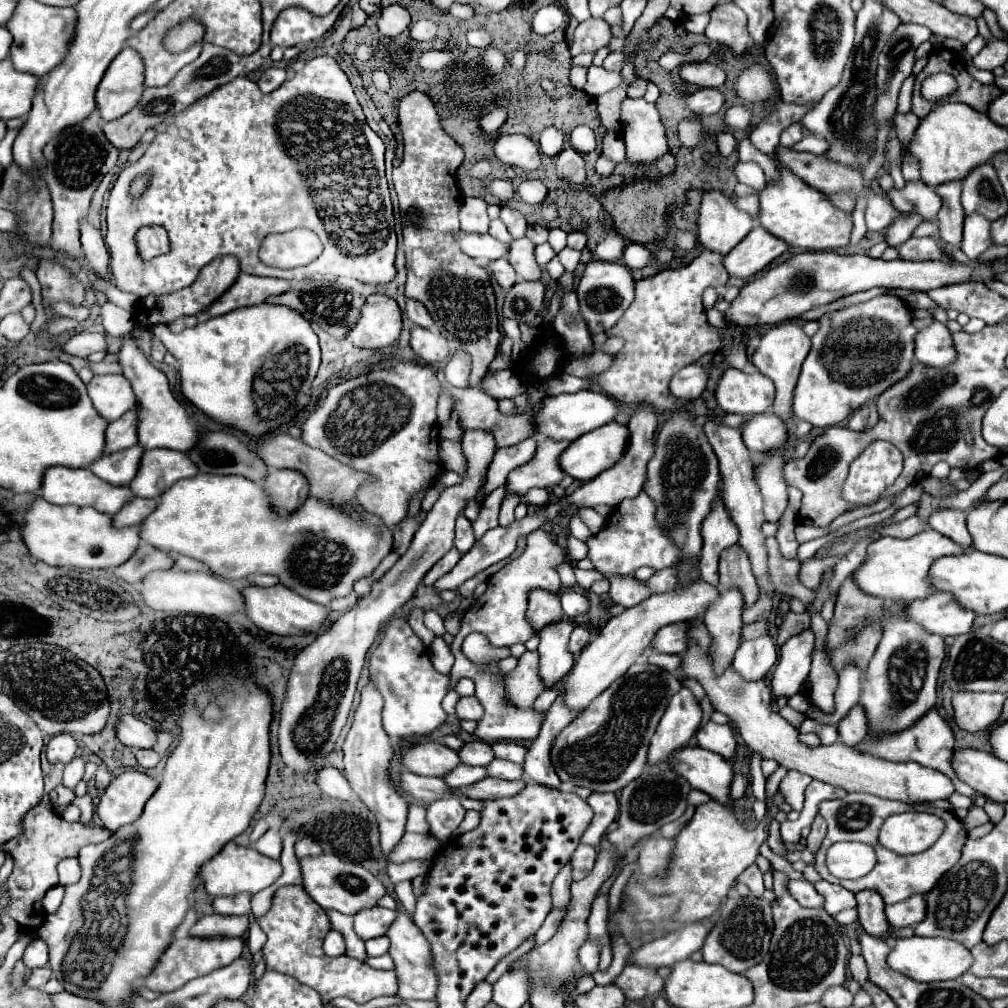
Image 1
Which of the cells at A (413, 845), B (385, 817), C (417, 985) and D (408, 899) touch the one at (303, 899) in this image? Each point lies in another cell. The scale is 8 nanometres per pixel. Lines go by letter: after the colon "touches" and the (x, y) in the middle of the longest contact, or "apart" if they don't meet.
A: apart
B: apart
C: touches (397, 981)
D: apart

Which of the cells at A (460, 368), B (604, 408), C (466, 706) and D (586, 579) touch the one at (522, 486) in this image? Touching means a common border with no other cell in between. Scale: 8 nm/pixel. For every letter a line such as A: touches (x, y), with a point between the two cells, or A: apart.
A: apart
B: touches (554, 439)
C: apart
D: apart

